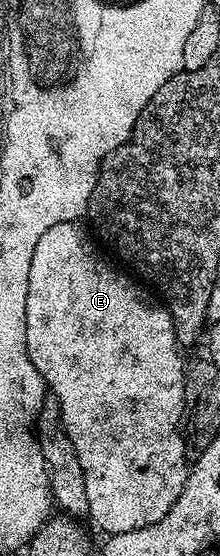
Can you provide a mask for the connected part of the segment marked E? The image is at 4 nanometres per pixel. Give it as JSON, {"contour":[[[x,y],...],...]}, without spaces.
{"contour":[[[60,220],[58,226],[50,226],[50,230],[46,230],[46,234],[42,234],[42,238],[38,238],[38,246],[34,246],[34,258],[30,262],[30,290],[26,294],[26,350],[30,354],[30,362],[34,362],[34,370],[38,370],[38,374],[44,379],[51,399],[55,400],[56,405],[60,408],[60,425],[66,430],[66,434],[78,454],[78,462],[82,462],[82,470],[86,478],[87,519],[92,519],[104,531],[104,534],[115,534],[138,530],[158,522],[158,518],[166,515],[170,506],[174,506],[174,502],[178,502],[178,498],[186,486],[186,478],[190,471],[189,457],[184,457],[186,436],[182,431],[186,360],[185,357],[180,357],[182,352],[176,343],[172,313],[163,303],[157,302],[155,299],[152,301],[143,292],[145,289],[135,279],[128,280],[129,273],[127,271],[121,270],[115,263],[112,263],[113,265],[107,264],[100,257],[99,250],[92,245],[93,237],[87,231],[84,233],[79,228],[80,226],[75,220]]]}

